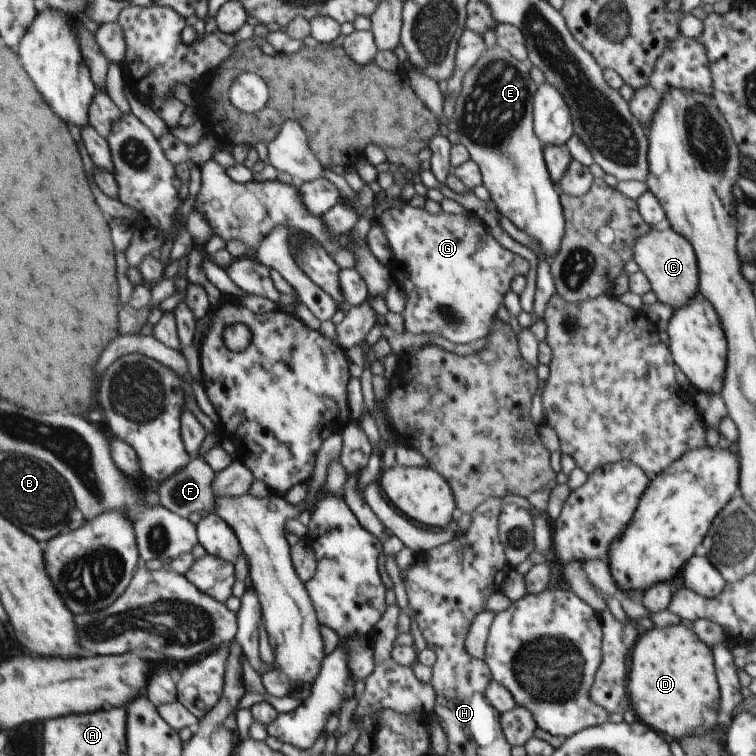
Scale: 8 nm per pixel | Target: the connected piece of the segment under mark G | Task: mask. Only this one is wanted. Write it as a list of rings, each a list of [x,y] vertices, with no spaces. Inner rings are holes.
[[[403,202],[398,208],[389,208],[385,210],[382,216],[378,218],[378,221],[380,221],[383,226],[392,251],[391,261],[388,264],[392,280],[406,292],[408,297],[405,310],[402,312],[405,320],[405,330],[412,332],[412,334],[420,334],[422,332],[437,334],[456,344],[468,344],[468,342],[472,342],[472,340],[483,341],[488,337],[493,330],[493,321],[497,316],[496,311],[502,306],[506,292],[511,290],[510,283],[512,279],[518,276],[518,274],[524,276],[528,274],[528,270],[530,270],[528,260],[523,256],[518,256],[518,254],[506,250],[478,219],[475,220],[472,216],[468,217],[465,214],[450,214],[442,211],[440,214],[432,215],[424,208],[416,208],[409,202]]]

